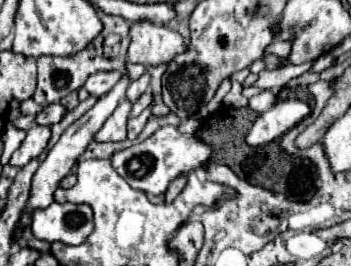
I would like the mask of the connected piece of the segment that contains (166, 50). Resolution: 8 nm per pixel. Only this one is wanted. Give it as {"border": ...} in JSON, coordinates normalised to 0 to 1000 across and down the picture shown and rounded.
{"border":[[[387,79],[370,94],[365,229],[405,244],[484,237],[507,199],[530,192],[513,124],[427,79]]]}

